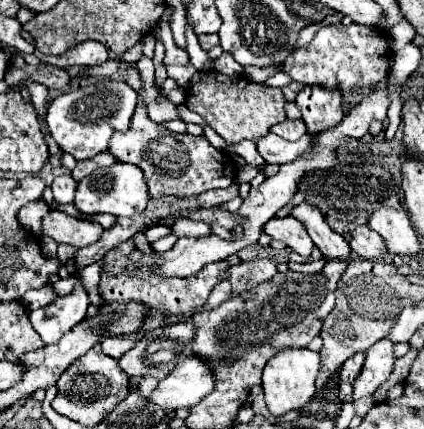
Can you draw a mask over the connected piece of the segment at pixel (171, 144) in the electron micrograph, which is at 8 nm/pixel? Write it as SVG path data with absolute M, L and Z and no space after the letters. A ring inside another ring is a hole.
M145 103L137 105L129 131L113 135L107 151L121 163L133 163L141 167L149 193L155 199L165 195L199 195L209 189L229 187L235 179L235 161L229 155L211 147L205 137L195 137L189 133L179 135L163 127L161 123L153 123L147 117Z

